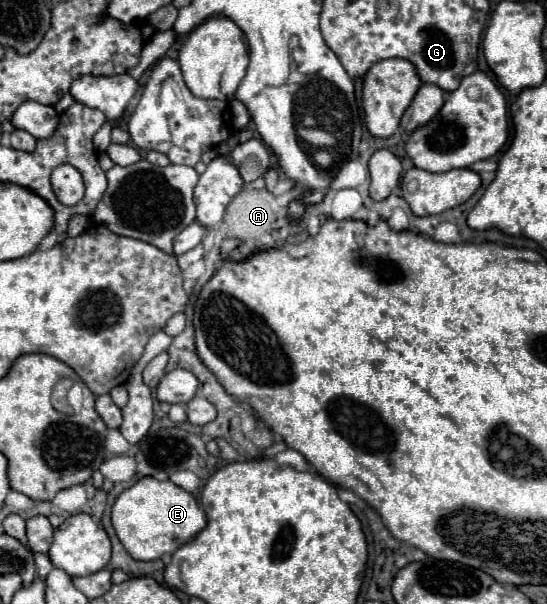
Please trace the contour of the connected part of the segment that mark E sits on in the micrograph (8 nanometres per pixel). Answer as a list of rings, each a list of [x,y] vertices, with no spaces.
[[[144,477],[120,493],[112,507],[112,525],[120,543],[134,559],[154,561],[164,553],[174,553],[180,545],[194,539],[206,527],[206,515],[196,499],[170,479],[158,481],[154,477]]]

